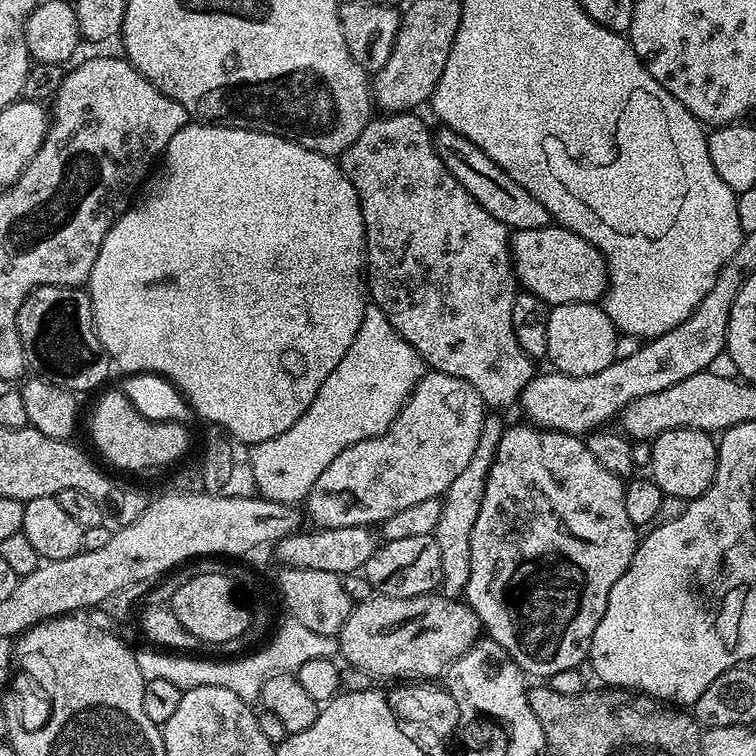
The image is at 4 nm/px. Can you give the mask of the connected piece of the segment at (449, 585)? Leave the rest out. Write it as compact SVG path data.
M488 414L484 417L482 434L478 438L478 446L474 448L474 458L470 458L470 466L450 482L443 497L442 518L434 533L438 542L438 550L442 550L442 592L445 596L460 598L465 595L470 578L470 534L474 530L474 522L478 519L478 510L482 507L482 494L486 494L486 478L490 474L490 466L496 457L498 442L506 427L499 415Z

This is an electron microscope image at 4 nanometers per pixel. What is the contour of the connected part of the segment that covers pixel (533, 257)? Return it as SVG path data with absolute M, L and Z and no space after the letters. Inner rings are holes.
M549 226L534 230L515 229L511 233L512 268L516 271L519 287L525 292L542 298L548 305L594 304L603 301L608 290L608 264L604 256L586 238L569 228Z

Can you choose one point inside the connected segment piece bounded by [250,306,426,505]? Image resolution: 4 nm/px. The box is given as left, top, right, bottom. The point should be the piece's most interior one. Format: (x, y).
(365, 392)

